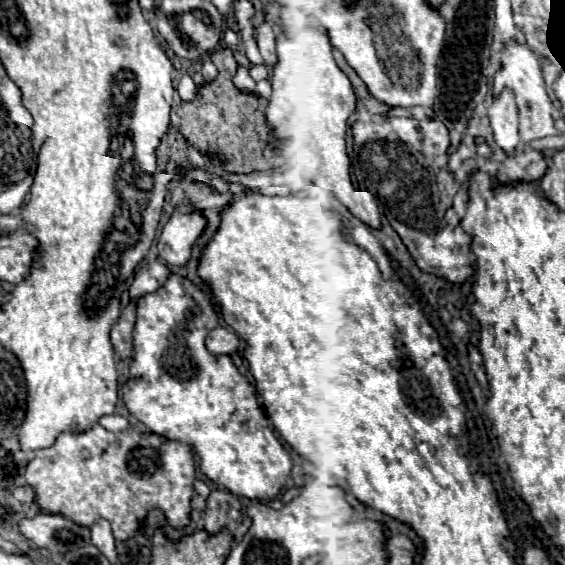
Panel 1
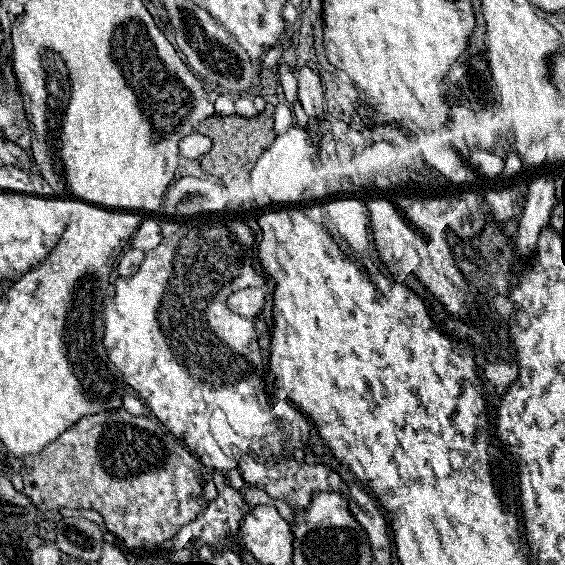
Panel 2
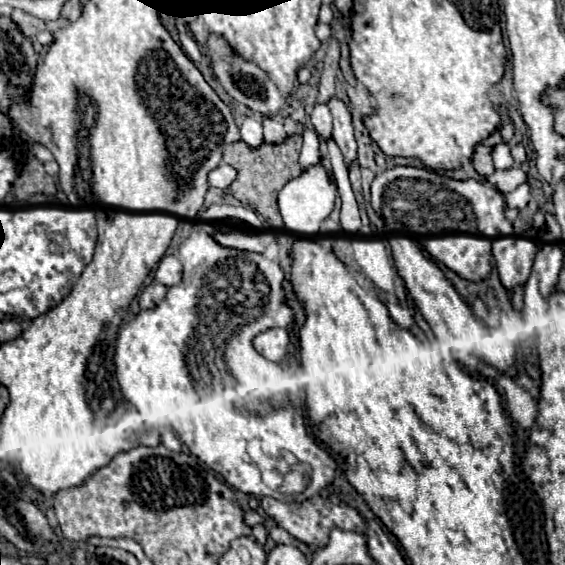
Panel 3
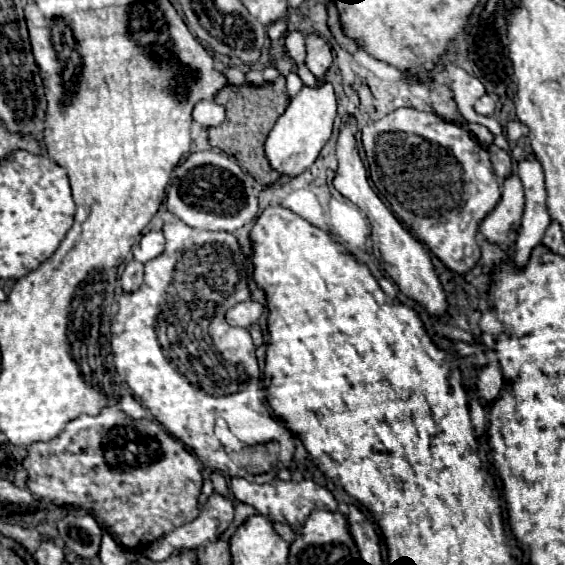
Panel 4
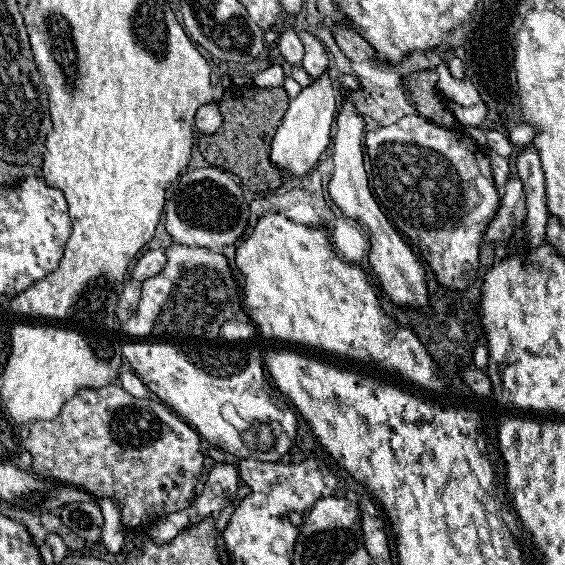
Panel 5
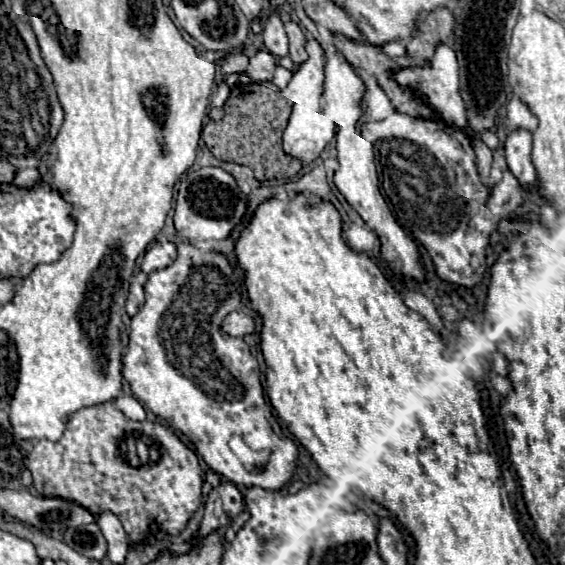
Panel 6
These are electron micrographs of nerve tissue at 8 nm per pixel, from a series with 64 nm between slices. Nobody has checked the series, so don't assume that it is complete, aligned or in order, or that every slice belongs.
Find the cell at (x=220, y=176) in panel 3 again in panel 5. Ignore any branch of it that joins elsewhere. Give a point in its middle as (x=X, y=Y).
(x=208, y=120)

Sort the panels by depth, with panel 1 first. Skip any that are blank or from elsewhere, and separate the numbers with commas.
1, 6, 5, 4, 2, 3

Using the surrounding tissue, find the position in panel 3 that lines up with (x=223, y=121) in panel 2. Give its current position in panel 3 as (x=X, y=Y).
(x=252, y=144)

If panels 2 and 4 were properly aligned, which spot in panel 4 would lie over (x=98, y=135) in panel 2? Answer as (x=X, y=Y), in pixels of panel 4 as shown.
(x=109, y=114)

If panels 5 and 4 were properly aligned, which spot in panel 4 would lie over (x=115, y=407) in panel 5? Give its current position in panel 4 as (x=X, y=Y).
(x=112, y=424)

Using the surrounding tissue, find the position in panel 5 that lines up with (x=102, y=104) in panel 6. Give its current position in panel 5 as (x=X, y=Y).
(x=96, y=107)

